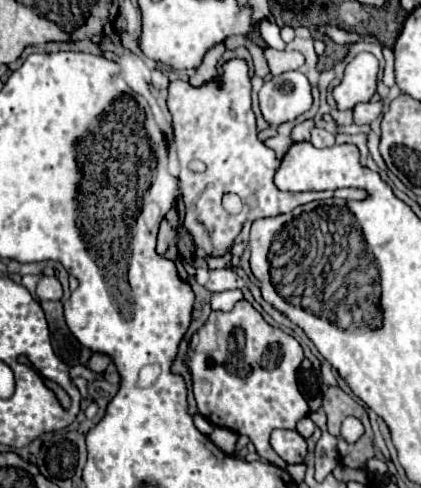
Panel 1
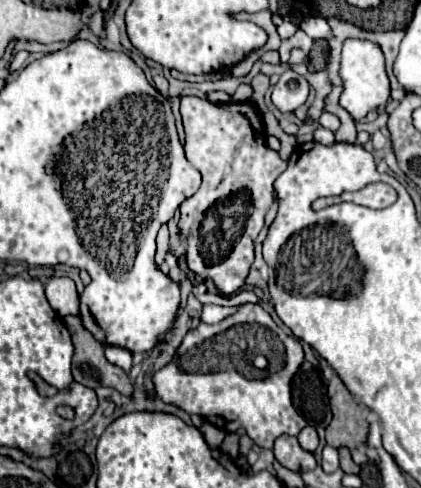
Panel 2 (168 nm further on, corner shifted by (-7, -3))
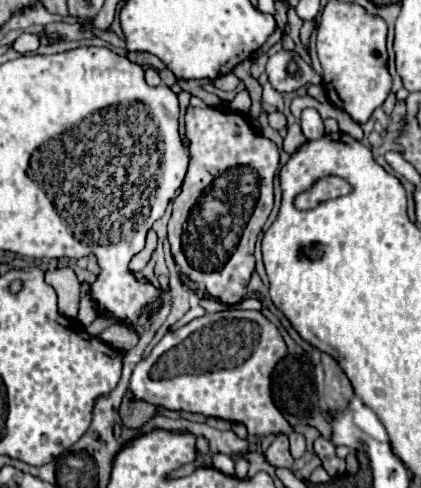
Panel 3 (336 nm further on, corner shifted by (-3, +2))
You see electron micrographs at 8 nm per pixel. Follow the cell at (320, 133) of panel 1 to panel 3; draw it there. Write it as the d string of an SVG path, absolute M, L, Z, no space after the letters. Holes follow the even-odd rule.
M306 108L306 110L302 112L300 126L302 126L302 134L306 136L306 140L318 140L318 138L324 136L322 118L318 116L318 112L316 112L314 108Z

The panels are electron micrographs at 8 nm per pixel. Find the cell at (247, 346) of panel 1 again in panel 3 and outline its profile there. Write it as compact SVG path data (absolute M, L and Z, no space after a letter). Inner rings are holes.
M222 310L216 314L204 314L202 318L168 332L154 346L150 356L138 362L130 378L130 390L134 398L142 398L150 404L160 404L170 410L198 412L228 422L240 422L248 428L250 436L290 434L294 428L272 400L272 372L286 354L288 346L278 328L258 310Z

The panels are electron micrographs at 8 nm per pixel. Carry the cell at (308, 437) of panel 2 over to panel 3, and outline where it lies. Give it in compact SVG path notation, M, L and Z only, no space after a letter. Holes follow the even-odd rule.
M292 432L288 438L290 438L290 452L292 452L292 456L300 458L306 452L306 438L302 434L298 434L298 432Z

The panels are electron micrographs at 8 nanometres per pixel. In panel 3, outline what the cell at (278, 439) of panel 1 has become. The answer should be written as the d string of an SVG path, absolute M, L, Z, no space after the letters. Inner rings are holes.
M278 434L274 438L274 442L270 444L270 448L266 450L266 460L272 464L272 466L284 466L284 468L292 468L294 464L294 458L288 450L288 436L284 434Z

